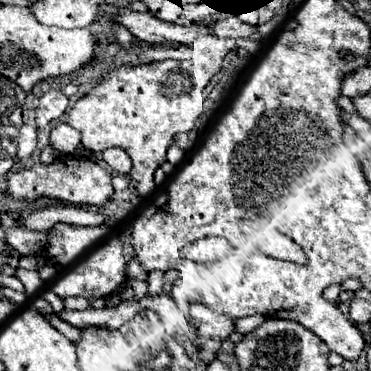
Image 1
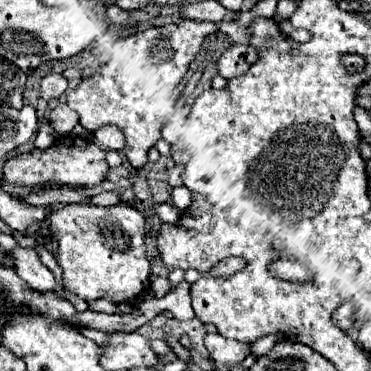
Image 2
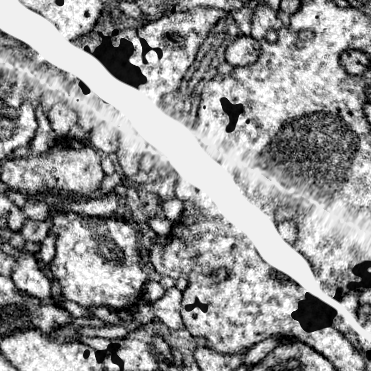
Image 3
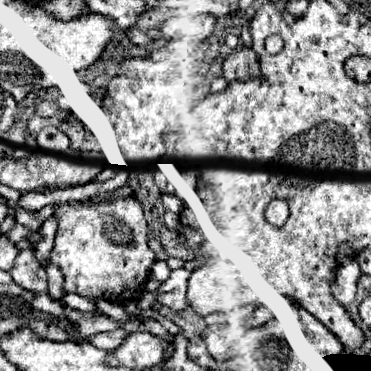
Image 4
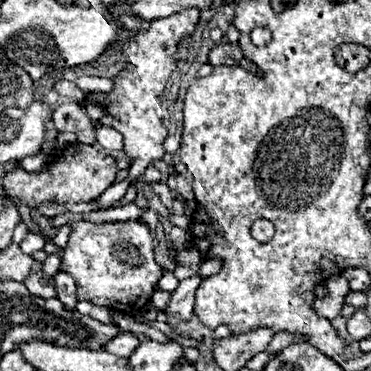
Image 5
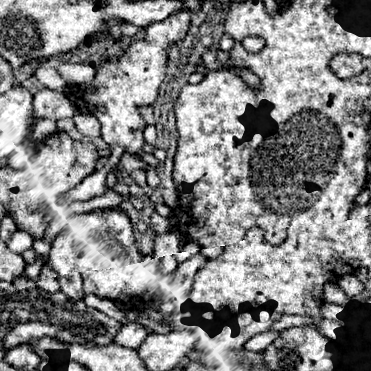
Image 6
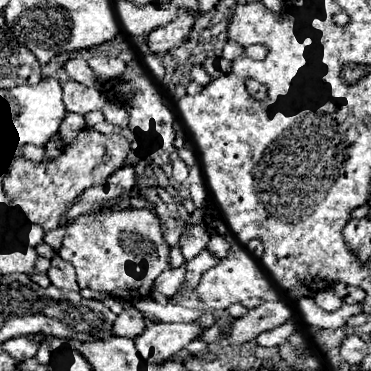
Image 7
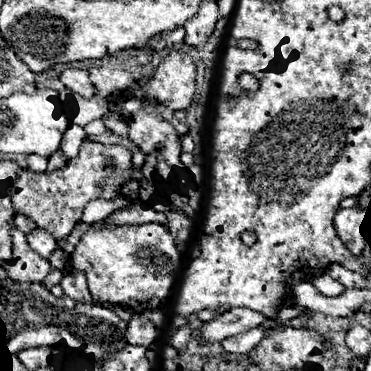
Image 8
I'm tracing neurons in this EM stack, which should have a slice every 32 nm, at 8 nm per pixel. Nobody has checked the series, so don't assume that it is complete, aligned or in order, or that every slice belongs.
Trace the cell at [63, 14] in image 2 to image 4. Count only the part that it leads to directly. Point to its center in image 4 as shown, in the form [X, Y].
[15, 51]

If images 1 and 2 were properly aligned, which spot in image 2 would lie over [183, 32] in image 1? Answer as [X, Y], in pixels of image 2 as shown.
[164, 0]

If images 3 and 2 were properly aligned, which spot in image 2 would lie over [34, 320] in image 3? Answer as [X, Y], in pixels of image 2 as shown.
[41, 313]

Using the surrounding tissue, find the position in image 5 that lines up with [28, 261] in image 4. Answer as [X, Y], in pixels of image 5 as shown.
[39, 270]

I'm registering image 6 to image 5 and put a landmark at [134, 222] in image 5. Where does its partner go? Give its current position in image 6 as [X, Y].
[112, 210]

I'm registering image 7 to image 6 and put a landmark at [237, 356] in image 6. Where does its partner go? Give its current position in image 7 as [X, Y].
[248, 352]

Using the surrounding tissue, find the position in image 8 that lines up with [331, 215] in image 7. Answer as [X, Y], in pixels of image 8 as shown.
[324, 202]

